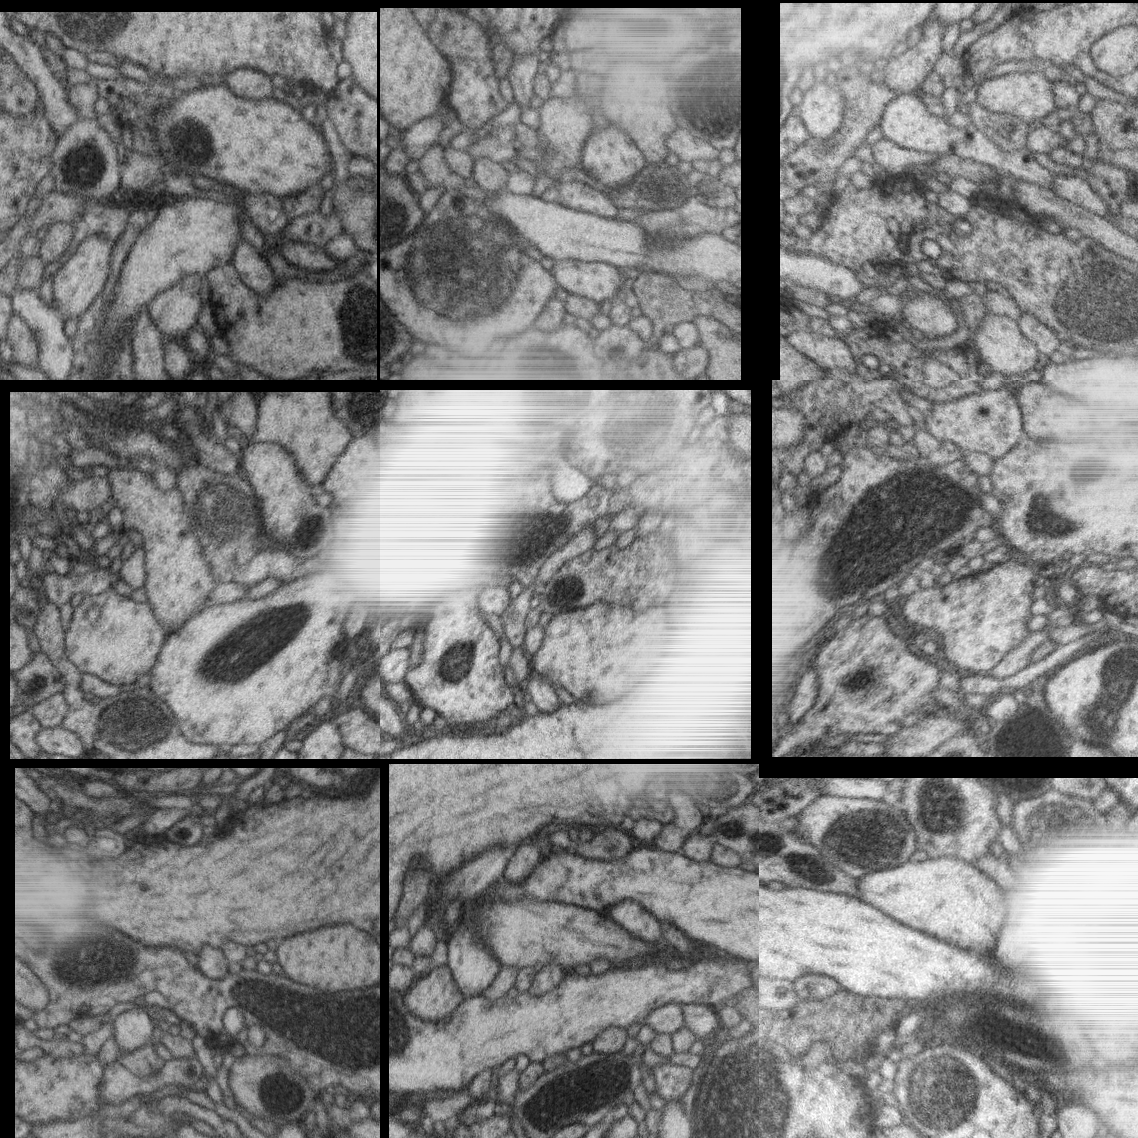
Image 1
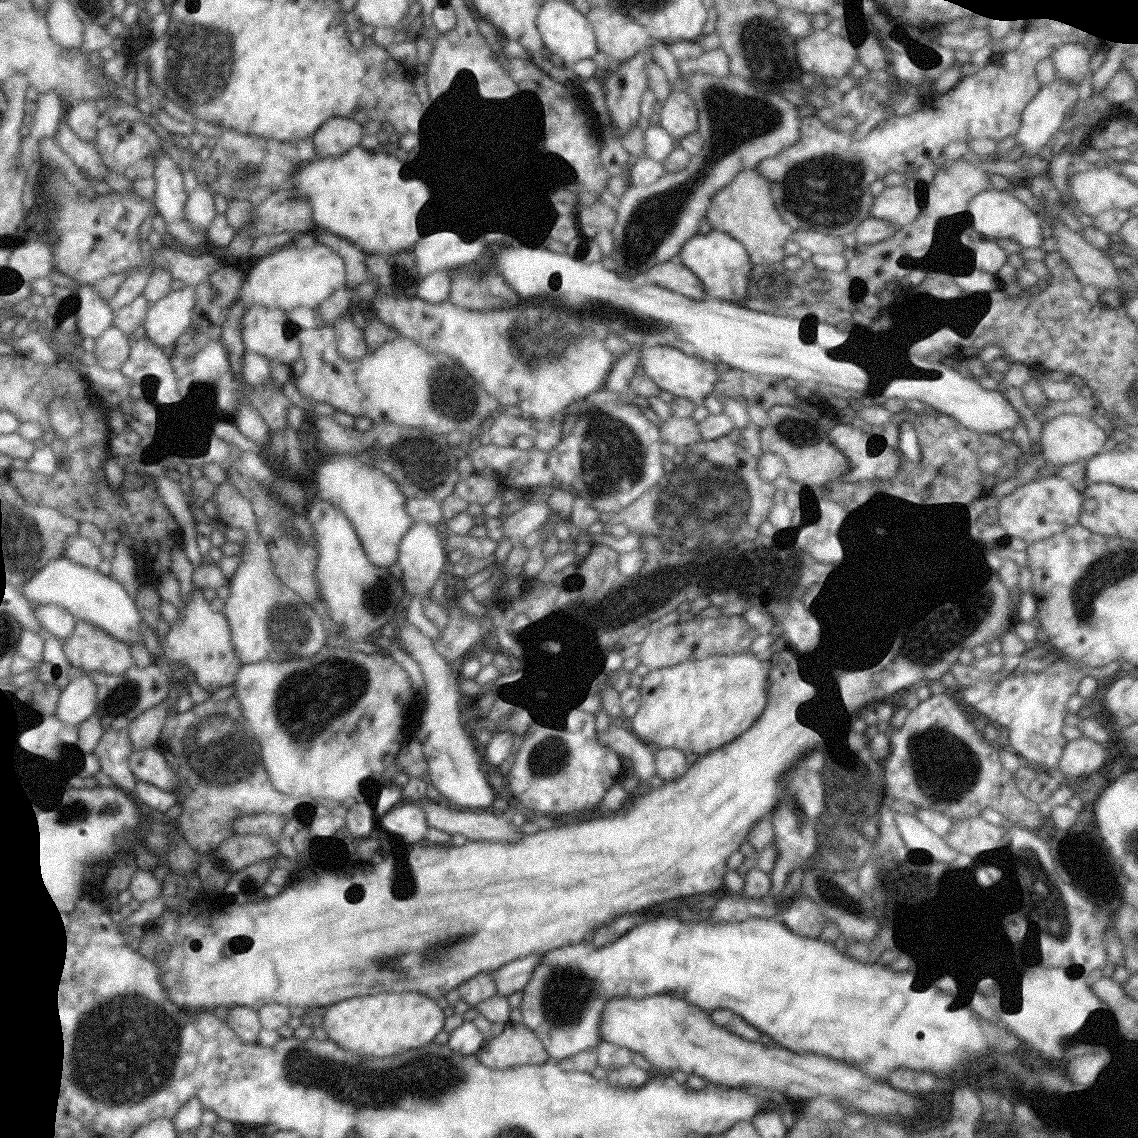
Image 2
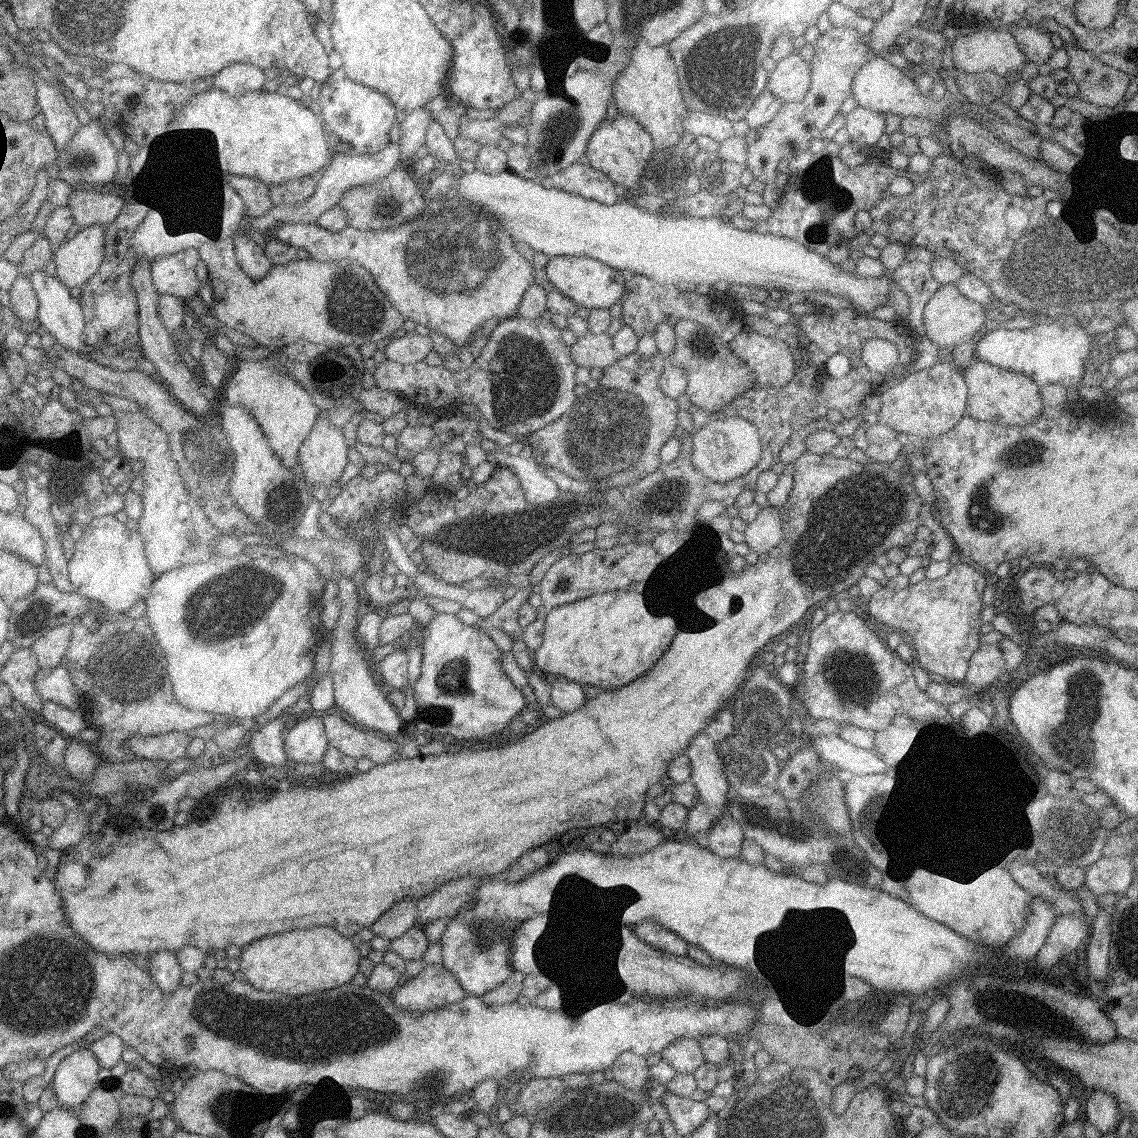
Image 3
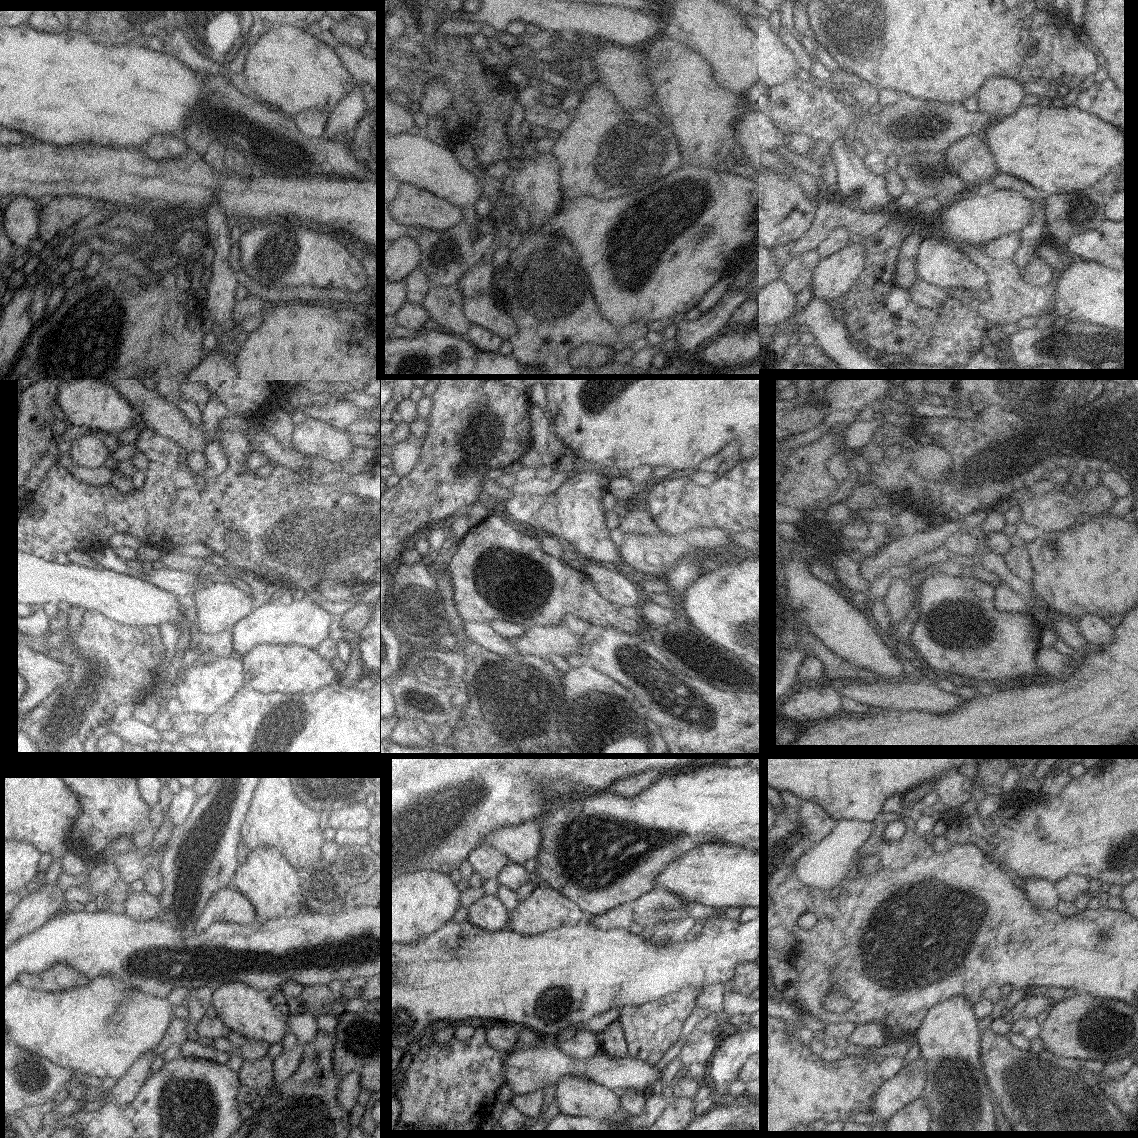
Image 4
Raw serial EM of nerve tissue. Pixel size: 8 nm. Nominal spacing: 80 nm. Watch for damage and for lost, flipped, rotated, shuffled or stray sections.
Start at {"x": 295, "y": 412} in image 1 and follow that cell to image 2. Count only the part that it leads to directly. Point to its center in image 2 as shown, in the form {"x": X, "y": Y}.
{"x": 377, "y": 507}

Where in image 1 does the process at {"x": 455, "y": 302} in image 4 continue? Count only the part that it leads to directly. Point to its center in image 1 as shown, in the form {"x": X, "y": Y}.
{"x": 19, "y": 731}

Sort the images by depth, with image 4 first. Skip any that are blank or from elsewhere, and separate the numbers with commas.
4, 2, 3, 1

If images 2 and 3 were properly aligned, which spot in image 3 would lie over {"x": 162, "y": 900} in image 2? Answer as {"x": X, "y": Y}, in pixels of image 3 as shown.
{"x": 73, "y": 829}

